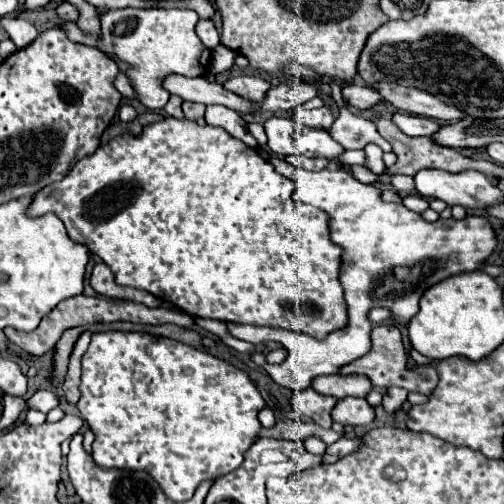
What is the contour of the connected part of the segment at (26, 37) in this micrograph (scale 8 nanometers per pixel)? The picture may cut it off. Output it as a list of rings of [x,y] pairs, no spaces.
[[[6,16],[2,28],[10,34],[10,40],[16,44],[18,50],[20,50],[20,48],[26,48],[26,46],[28,46],[30,42],[34,42],[34,38],[38,36],[36,28],[34,28],[30,22],[26,22],[24,18],[20,18],[20,16],[16,16],[16,18]]]

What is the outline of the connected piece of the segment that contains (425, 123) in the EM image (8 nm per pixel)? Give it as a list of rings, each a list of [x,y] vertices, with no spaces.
[[[396,112],[392,116],[392,122],[408,136],[432,136],[440,128],[436,120],[424,116],[412,116],[406,112]]]

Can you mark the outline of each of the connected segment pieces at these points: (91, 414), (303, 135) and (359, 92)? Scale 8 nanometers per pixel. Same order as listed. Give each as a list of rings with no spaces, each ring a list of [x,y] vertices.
[[[108,330],[108,332],[98,332],[92,334],[92,342],[82,358],[82,384],[80,384],[82,398],[78,402],[80,416],[90,424],[90,430],[94,432],[96,440],[92,444],[92,456],[102,468],[120,468],[120,470],[148,470],[156,482],[160,482],[160,488],[168,498],[174,502],[184,502],[194,496],[196,488],[200,482],[210,480],[210,478],[220,478],[224,474],[234,472],[242,462],[244,462],[244,452],[254,444],[256,434],[260,432],[260,422],[258,422],[258,412],[264,408],[264,400],[252,380],[232,364],[214,358],[206,352],[200,352],[188,344],[182,344],[178,340],[170,338],[156,338],[146,332],[118,332],[118,330]]]
[[[272,116],[266,124],[268,148],[278,156],[302,154],[308,158],[328,158],[334,160],[342,154],[342,146],[332,140],[328,130],[300,126],[292,118]]]
[[[348,84],[348,86],[342,88],[342,96],[350,106],[354,106],[358,110],[368,110],[368,108],[384,102],[384,98],[376,90],[372,90],[370,86]]]

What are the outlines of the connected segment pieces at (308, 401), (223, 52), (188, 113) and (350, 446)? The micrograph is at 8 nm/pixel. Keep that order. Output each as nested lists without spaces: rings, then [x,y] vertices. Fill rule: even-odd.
[[[306,388],[304,392],[298,392],[292,396],[292,408],[294,412],[298,412],[300,416],[310,418],[312,422],[316,422],[318,426],[330,428],[332,426],[332,408],[336,406],[336,398],[332,396],[322,396],[312,388]]]
[[[218,44],[218,46],[212,50],[212,62],[210,62],[210,70],[208,70],[208,72],[214,74],[214,76],[218,76],[218,74],[230,70],[230,68],[234,66],[234,60],[236,60],[236,58],[238,58],[238,54],[236,54],[234,50]]]
[[[184,102],[182,104],[182,110],[184,110],[184,116],[188,120],[196,120],[196,118],[202,118],[204,116],[204,104],[194,104],[194,102]]]
[[[340,438],[336,444],[327,446],[326,453],[334,454],[336,456],[348,456],[348,454],[352,454],[358,446],[360,446],[360,438],[354,438],[354,440]]]

